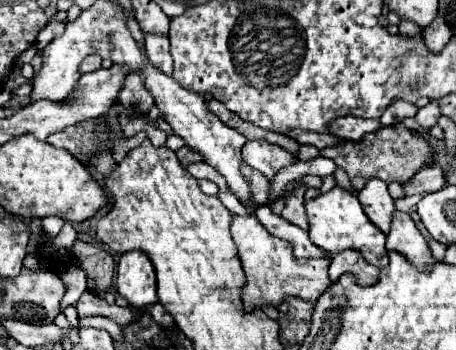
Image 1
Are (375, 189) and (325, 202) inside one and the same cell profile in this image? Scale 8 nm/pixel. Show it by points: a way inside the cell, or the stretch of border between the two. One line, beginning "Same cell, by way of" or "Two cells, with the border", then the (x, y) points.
Two cells, with the border (356, 193), (368, 219), (385, 234)

